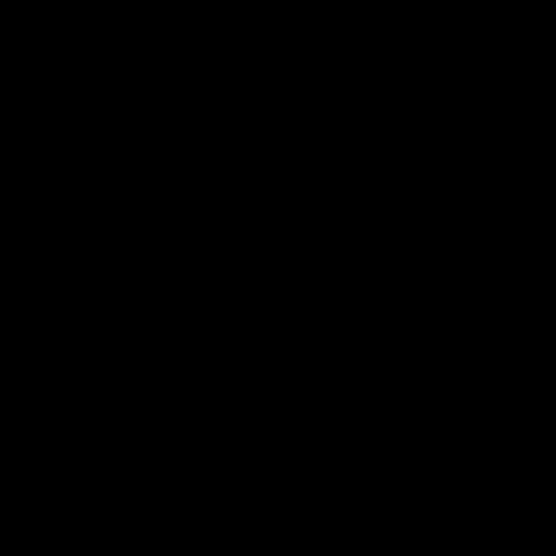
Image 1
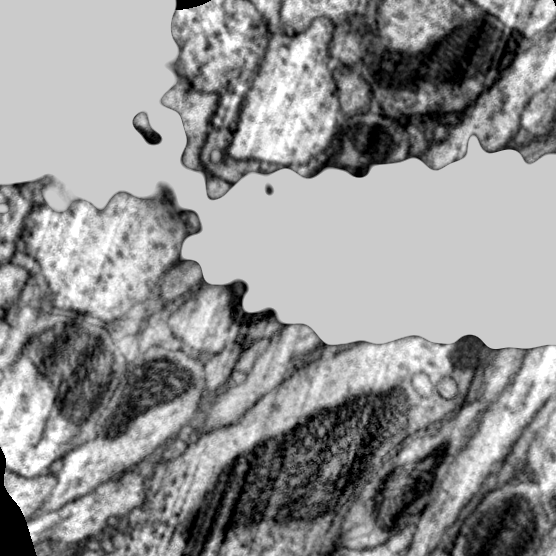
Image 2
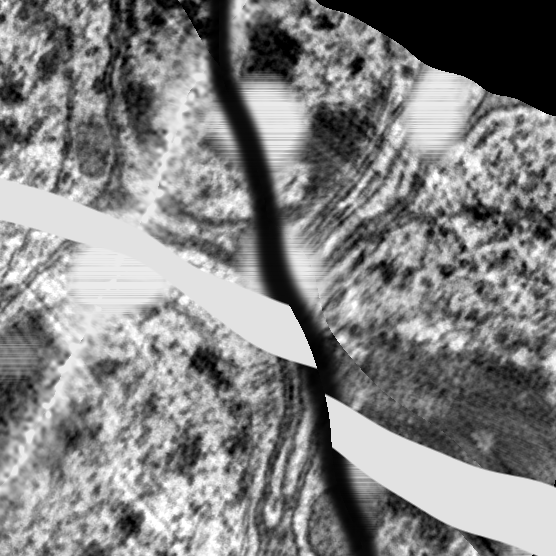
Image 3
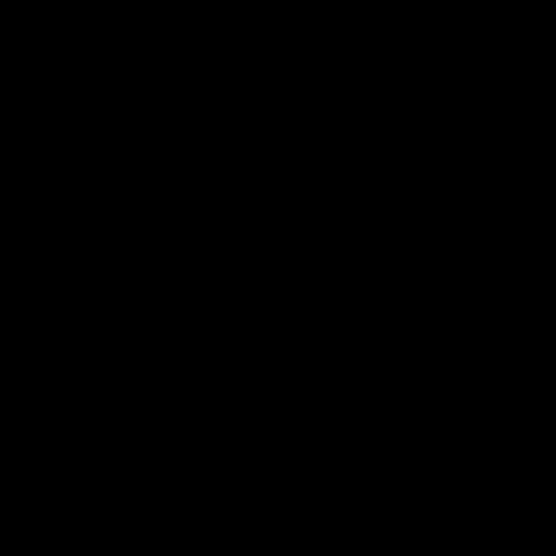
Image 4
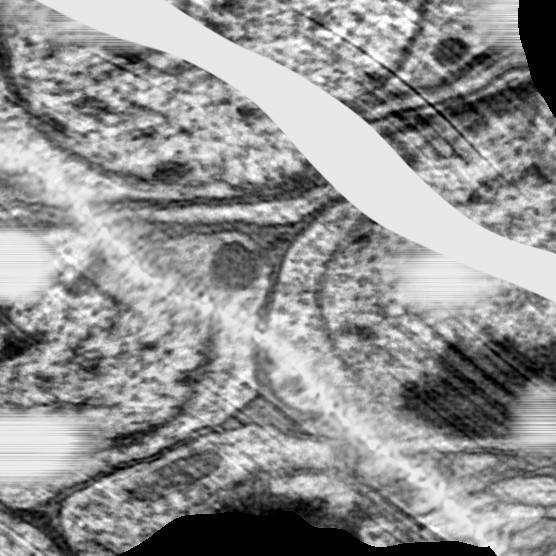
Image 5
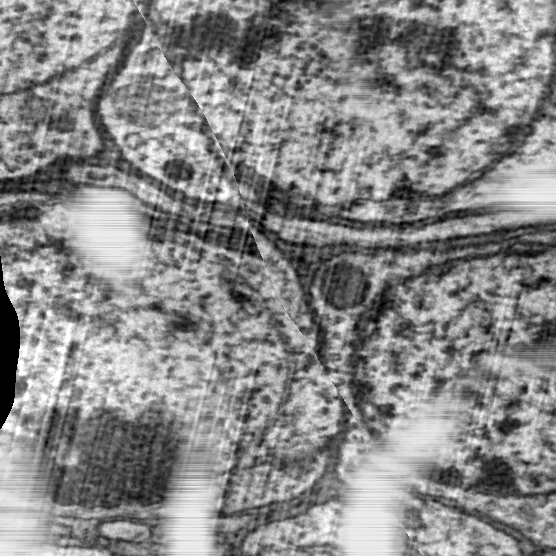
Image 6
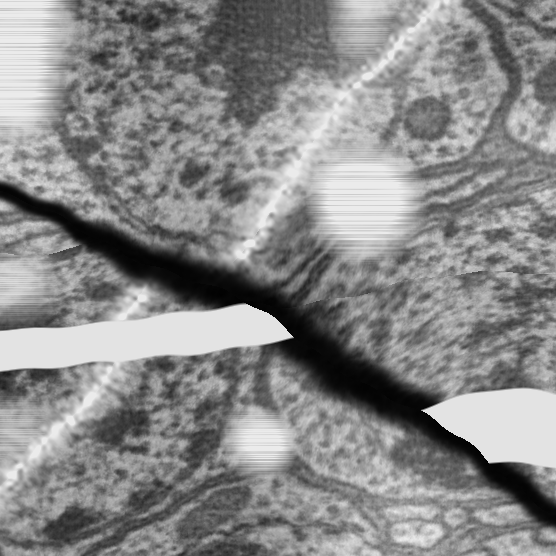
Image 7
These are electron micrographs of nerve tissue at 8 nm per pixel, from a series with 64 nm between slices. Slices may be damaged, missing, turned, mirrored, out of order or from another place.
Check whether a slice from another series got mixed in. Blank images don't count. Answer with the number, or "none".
2

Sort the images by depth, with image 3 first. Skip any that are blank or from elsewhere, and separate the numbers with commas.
3, 7, 6, 5

